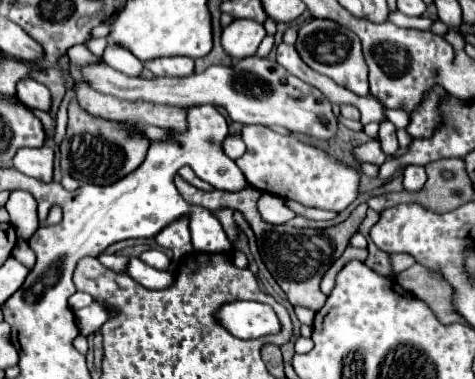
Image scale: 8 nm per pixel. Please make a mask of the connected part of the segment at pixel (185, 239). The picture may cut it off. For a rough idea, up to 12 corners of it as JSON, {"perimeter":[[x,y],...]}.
{"perimeter":[[188,219],[166,225],[156,243],[180,259],[192,251]]}

